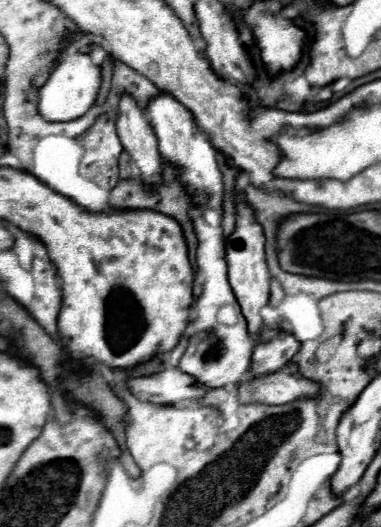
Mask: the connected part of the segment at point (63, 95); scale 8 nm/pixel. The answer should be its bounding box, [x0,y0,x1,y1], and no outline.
[38,44,102,122]

